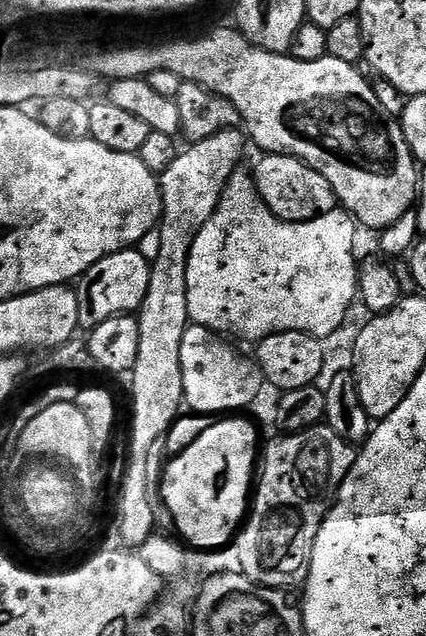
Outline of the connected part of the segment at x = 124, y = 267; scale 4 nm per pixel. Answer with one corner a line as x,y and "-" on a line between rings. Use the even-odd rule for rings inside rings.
123,248
121,252
100,258
100,262
88,269
76,284
80,302
79,329
93,330
100,326
100,322
108,322
108,318
137,313
148,294
150,265
151,261
143,258
134,248

